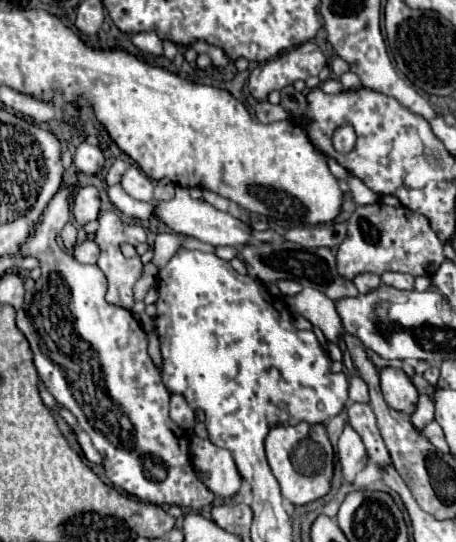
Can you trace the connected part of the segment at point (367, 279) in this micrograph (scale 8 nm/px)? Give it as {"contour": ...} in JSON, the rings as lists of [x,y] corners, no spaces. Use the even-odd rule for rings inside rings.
{"contour":[[[364,273],[364,275],[358,275],[358,277],[354,279],[354,285],[356,285],[358,291],[364,295],[364,293],[370,293],[372,289],[378,289],[378,287],[380,287],[380,277],[378,277],[378,275]]]}

